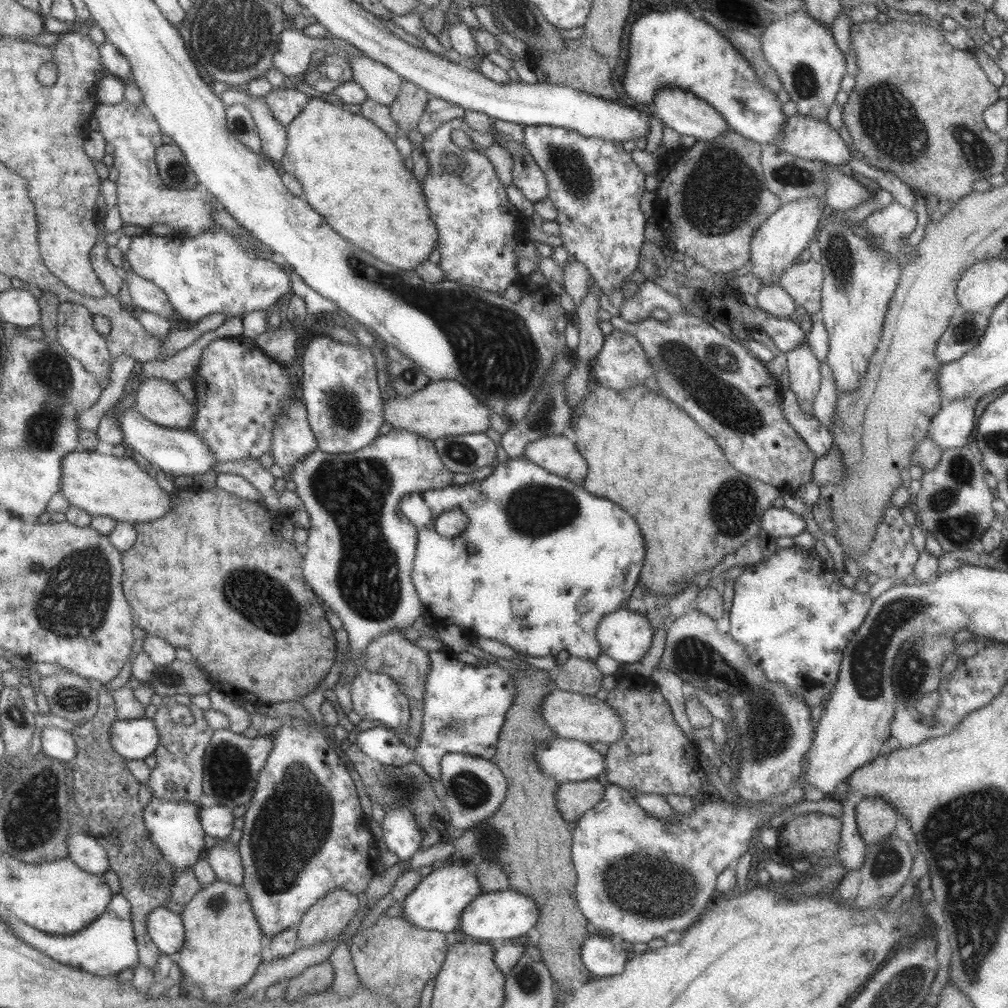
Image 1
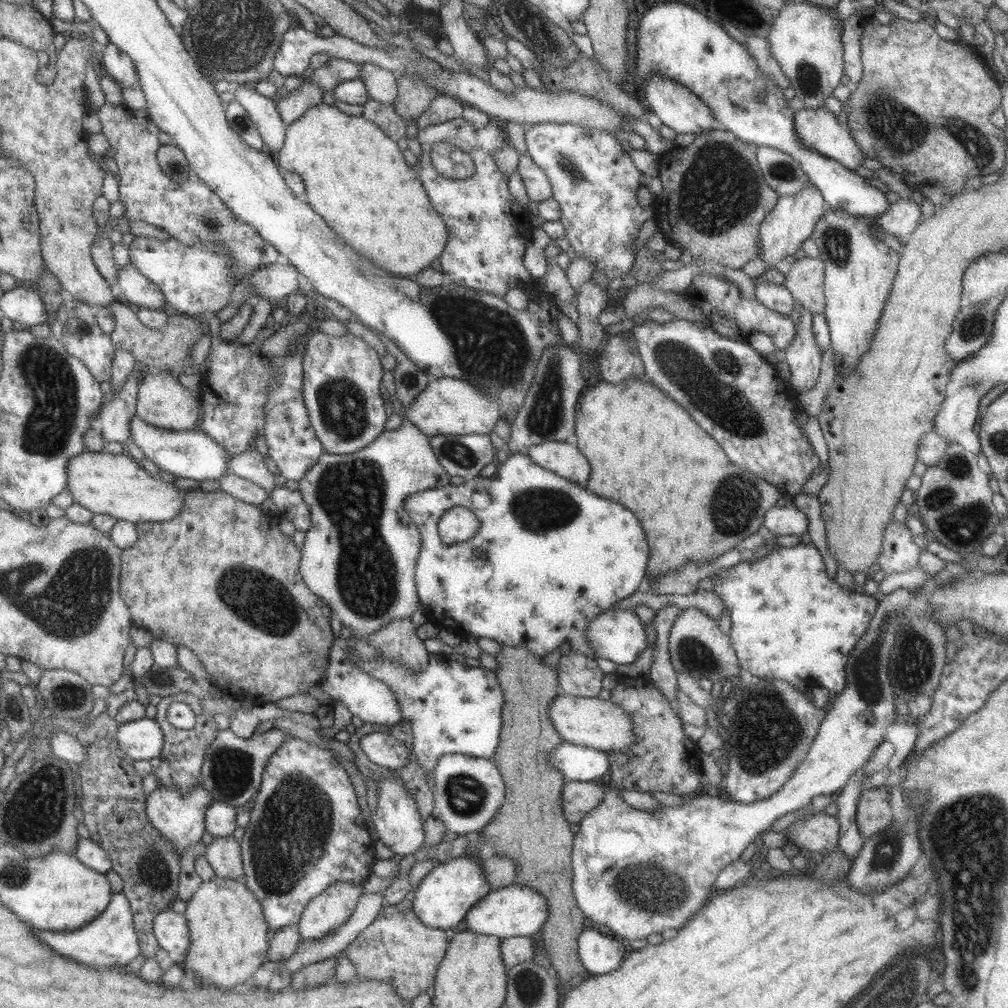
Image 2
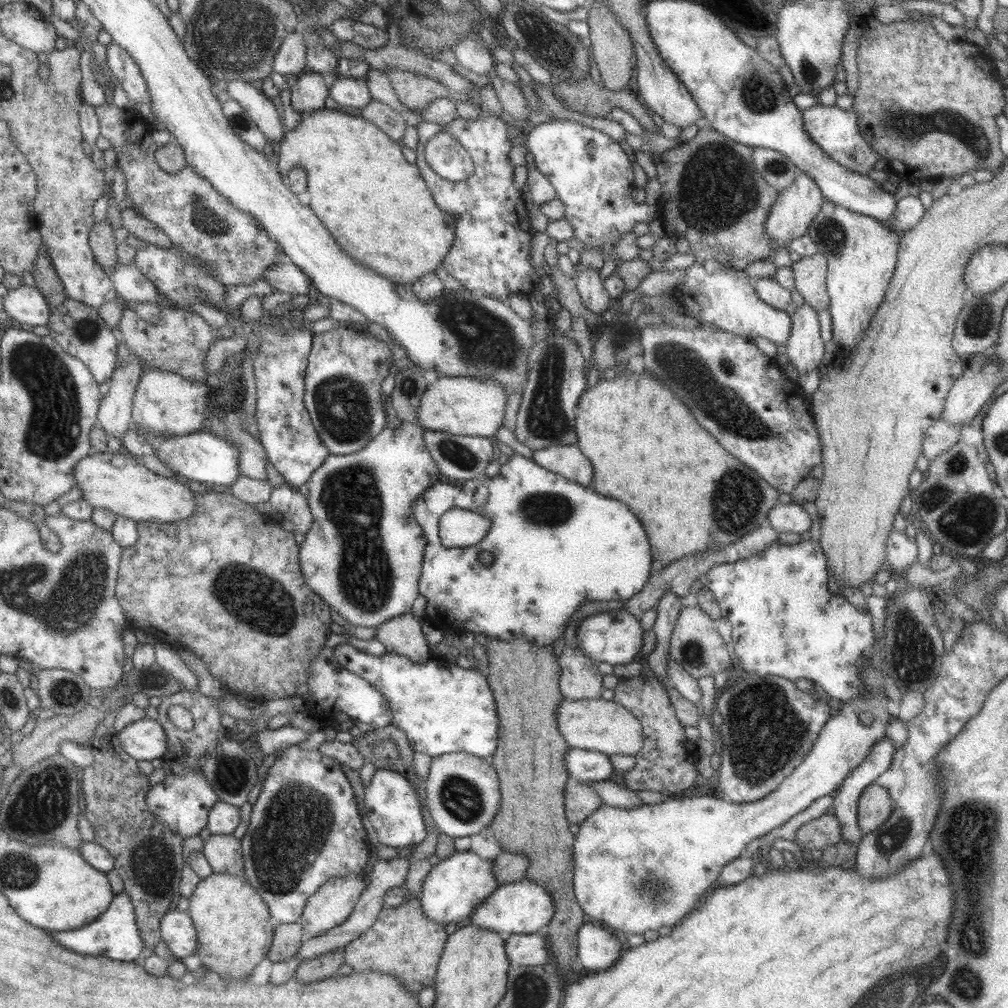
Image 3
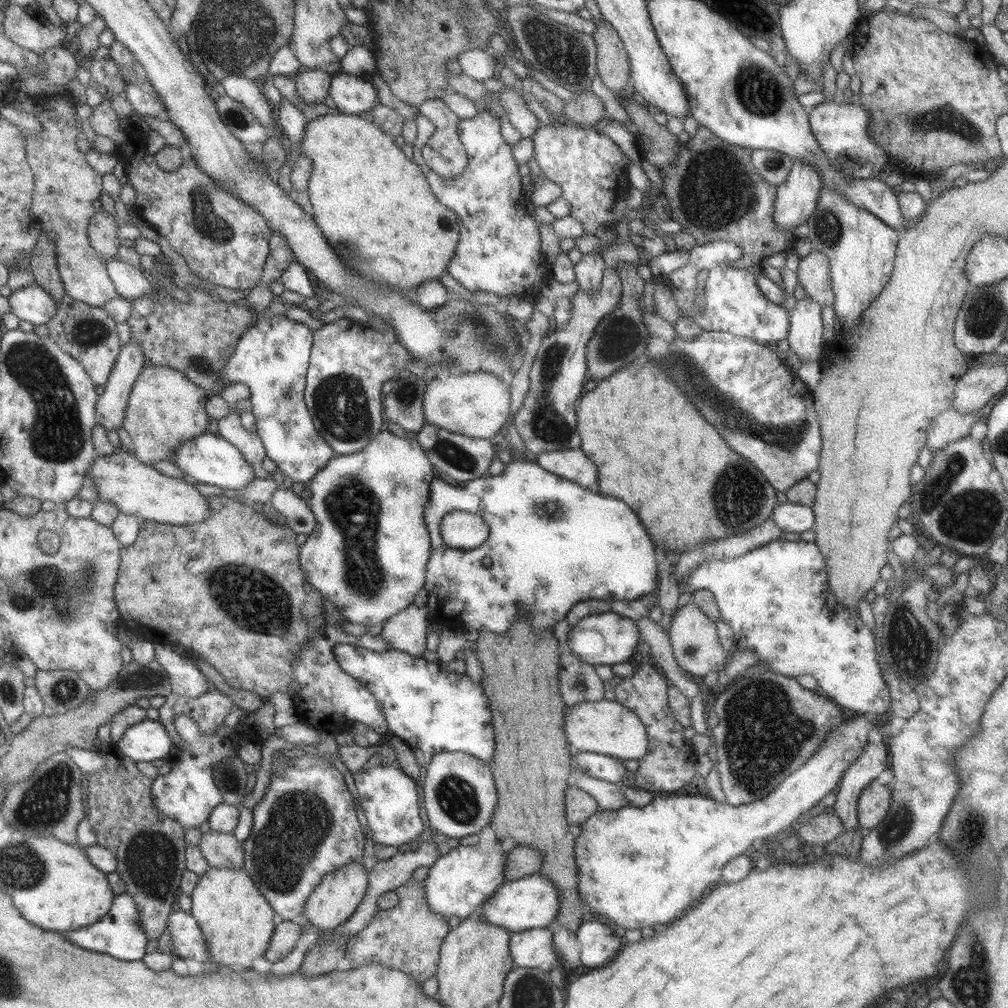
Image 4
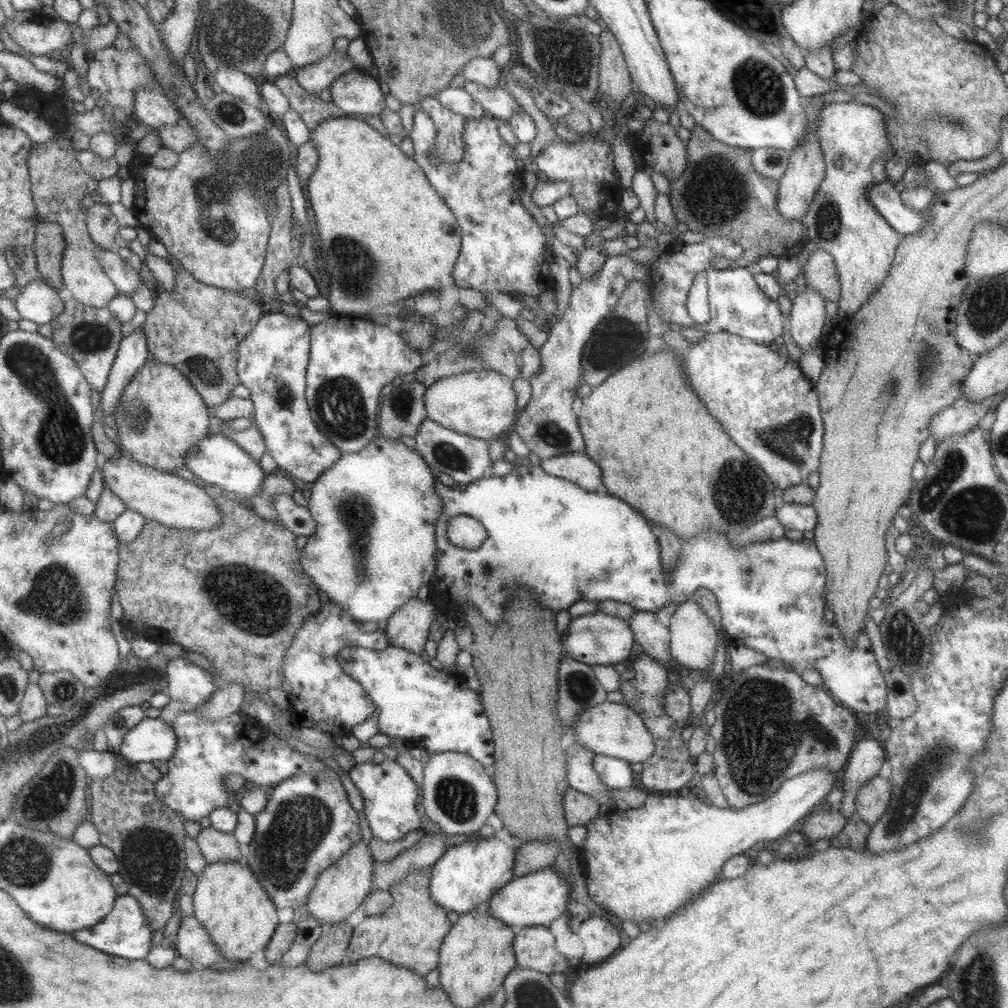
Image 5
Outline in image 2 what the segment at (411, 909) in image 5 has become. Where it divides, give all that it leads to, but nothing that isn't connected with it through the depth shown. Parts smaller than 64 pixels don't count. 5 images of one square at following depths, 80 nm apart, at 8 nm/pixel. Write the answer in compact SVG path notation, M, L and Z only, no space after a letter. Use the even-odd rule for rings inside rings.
M384 904L380 908L377 919L373 919L369 926L359 931L343 951L355 967L357 979L376 980L388 984L401 997L401 1002L409 1005L413 998L417 998L419 994L428 992L433 988L436 970L448 948L448 941L449 938L444 930L421 924L410 908L397 911L393 904Z

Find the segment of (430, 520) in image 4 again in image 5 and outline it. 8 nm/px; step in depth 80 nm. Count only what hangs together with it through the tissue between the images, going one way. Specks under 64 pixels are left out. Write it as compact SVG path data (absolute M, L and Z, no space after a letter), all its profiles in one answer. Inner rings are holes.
M525 460L517 461L514 463L514 467L511 469L511 472L505 473L503 476L495 476L492 474L488 478L478 478L477 480L467 483L464 490L458 490L455 486L444 486L435 476L434 491L440 498L441 506L440 513L434 520L436 528L435 536L437 536L434 552L434 572L428 582L431 596L429 600L431 603L436 603L436 598L433 597L434 593L436 593L436 595L441 594L441 596L447 596L447 600L451 600L451 602L453 602L453 606L451 606L453 610L461 611L468 604L468 606L475 607L478 610L478 613L489 624L498 624L498 622L502 620L503 605L508 604L508 598L512 596L512 592L514 592L514 588L516 588L516 586L522 586L522 588L530 590L538 604L553 614L557 614L558 612L561 612L561 610L567 610L567 608L569 608L569 606L574 602L577 602L577 600L614 600L619 603L630 604L639 611L653 613L655 610L665 606L665 604L671 604L671 602L681 603L683 601L691 600L691 596L693 596L697 588L707 588L715 595L718 609L720 610L720 620L722 621L720 626L723 627L723 630L727 633L727 636L729 636L729 644L735 647L739 645L747 646L747 648L752 648L757 652L762 652L769 660L781 660L781 662L787 664L788 668L786 669L793 672L800 673L802 670L807 670L807 668L814 668L820 674L823 687L841 706L848 708L854 713L882 713L881 708L883 708L886 703L886 684L884 683L884 678L882 677L880 668L878 667L877 661L872 653L868 635L863 629L861 629L854 638L854 641L850 643L841 637L842 634L838 632L835 626L833 626L833 622L826 622L825 619L823 619L823 608L825 608L826 602L826 572L823 559L821 558L819 551L816 549L813 539L802 538L797 542L786 539L783 536L773 540L750 542L745 546L740 544L737 548L737 546L732 546L732 539L729 539L729 537L723 535L723 533L709 533L709 531L703 531L703 533L686 541L690 544L691 549L689 551L685 550L685 553L682 551L680 558L678 558L678 561L676 562L676 569L674 569L674 572L672 572L672 574L666 574L666 572L664 572L660 567L659 547L656 536L653 535L652 532L653 526L651 526L651 524L645 524L645 520L643 520L643 518L641 518L633 508L629 508L629 506L627 506L625 502L621 502L619 498L609 496L605 494L605 492L601 492L601 490L598 492L586 491L570 480L563 480L556 476L551 476L550 474L547 474L540 465L531 465L531 463ZM457 515L472 516L475 520L478 520L482 528L485 528L486 537L481 543L481 546L478 546L473 550L467 550L465 548L457 548L447 542L447 537L443 535L447 534L447 532L441 531L447 528L447 521L451 519L452 516Z

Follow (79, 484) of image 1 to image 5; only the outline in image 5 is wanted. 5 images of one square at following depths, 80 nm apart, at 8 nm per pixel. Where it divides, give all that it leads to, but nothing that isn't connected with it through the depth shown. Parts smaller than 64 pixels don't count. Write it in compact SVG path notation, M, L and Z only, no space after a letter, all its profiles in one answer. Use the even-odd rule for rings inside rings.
M122 453L102 460L100 473L102 486L114 492L127 510L137 512L147 521L181 530L194 528L201 531L216 527L221 522L215 499L211 499L193 480L146 467Z

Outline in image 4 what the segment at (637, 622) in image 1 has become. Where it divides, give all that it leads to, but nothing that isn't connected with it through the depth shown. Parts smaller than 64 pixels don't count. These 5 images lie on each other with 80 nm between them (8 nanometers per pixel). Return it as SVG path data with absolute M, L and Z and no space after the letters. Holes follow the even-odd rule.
M605 611L600 614L585 615L571 626L567 635L566 647L581 660L589 664L621 664L631 656L637 656L635 646L640 641L640 634L633 619L619 616L616 612Z

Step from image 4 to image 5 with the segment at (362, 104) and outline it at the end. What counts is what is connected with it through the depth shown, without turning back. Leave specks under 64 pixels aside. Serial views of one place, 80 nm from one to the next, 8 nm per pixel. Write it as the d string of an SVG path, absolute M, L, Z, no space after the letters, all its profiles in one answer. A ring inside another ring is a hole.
M349 70L340 74L329 86L331 102L338 106L348 116L357 116L362 118L366 114L379 114L385 107L384 93L385 88L376 77L372 77L367 72Z

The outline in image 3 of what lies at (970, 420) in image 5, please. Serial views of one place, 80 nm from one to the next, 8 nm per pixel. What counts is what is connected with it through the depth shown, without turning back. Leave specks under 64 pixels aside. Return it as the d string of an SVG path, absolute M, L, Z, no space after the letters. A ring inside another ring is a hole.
M940 418L935 420L924 434L922 440L922 455L931 462L951 446L957 443L961 424L949 424Z

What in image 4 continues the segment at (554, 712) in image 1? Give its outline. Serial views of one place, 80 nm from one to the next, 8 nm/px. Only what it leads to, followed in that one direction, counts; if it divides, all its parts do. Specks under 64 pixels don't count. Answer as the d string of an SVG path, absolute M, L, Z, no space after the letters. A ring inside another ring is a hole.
M615 700L581 702L565 708L564 736L572 752L595 752L621 760L639 760L647 754L647 732L634 712Z

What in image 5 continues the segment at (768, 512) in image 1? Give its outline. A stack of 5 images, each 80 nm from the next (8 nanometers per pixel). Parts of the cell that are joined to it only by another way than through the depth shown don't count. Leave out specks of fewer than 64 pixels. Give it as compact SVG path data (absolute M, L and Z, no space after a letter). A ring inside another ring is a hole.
M810 503L808 504L779 504L775 512L775 518L785 529L796 530L800 533L813 531L816 526L816 512Z

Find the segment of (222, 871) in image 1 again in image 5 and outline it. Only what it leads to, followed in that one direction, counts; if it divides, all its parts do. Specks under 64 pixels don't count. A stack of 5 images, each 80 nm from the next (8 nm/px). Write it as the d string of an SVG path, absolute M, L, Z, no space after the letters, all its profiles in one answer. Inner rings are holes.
M214 828L200 829L193 835L207 865L217 862L235 863L240 858L240 844L232 834Z

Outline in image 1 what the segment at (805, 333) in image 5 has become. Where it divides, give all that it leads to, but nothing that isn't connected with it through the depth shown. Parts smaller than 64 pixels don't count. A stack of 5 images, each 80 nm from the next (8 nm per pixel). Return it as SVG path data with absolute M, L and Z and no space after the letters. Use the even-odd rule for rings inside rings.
M807 339L786 353L789 391L795 395L799 408L812 416L811 404L819 389L819 361L809 350Z

